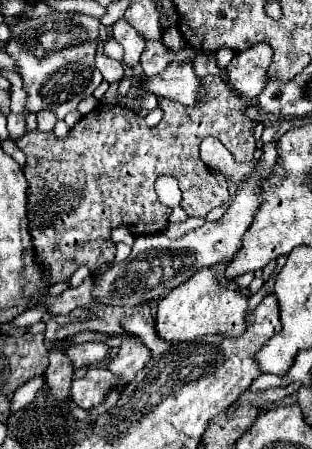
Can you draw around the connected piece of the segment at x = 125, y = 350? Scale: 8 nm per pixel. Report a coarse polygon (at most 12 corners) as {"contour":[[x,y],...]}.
{"contour":[[128,333],[108,369],[130,383],[146,367],[152,351]]}

